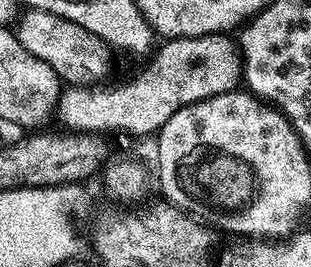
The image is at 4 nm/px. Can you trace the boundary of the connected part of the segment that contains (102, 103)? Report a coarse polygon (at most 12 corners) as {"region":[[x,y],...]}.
{"region":[[231,34],[161,43],[106,91],[69,86],[72,133],[151,136],[178,109],[241,86]]}

